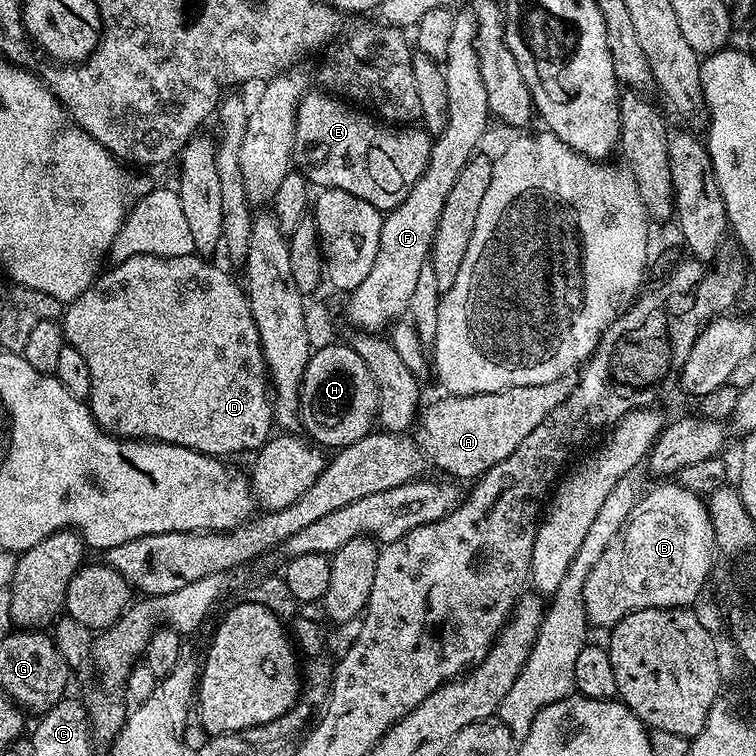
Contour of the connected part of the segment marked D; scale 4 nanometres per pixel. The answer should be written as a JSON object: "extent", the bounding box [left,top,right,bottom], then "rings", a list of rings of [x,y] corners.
{"extent":[62,254,274,458],"rings":[[[142,254],[113,263],[107,270],[101,271],[96,281],[90,285],[78,299],[71,301],[63,309],[62,327],[67,347],[78,350],[82,358],[86,358],[86,366],[90,370],[92,389],[87,403],[121,404],[128,412],[99,412],[95,413],[98,426],[112,436],[121,438],[139,438],[141,440],[159,440],[161,444],[173,444],[201,452],[217,458],[232,458],[235,452],[255,453],[268,437],[274,432],[274,417],[272,415],[272,396],[268,367],[262,354],[258,326],[254,326],[254,318],[250,314],[248,294],[243,287],[228,272],[223,272],[216,264],[207,264],[205,257],[191,254],[182,257],[160,257]]]}

